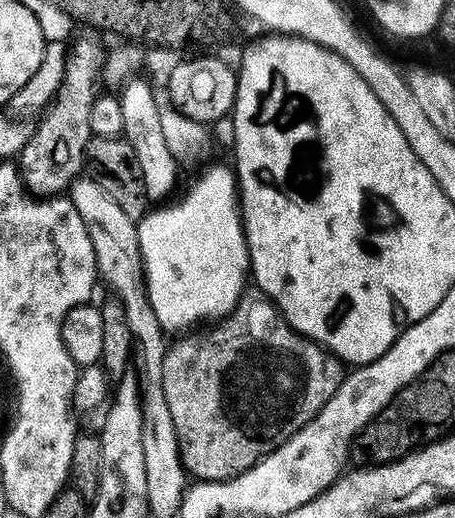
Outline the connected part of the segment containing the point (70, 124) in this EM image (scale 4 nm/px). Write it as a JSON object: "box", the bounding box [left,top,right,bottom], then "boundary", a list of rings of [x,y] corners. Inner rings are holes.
{"box":[18,37,106,198],"boundary":[[[80,37],[68,49],[66,59],[66,71],[62,75],[62,81],[58,87],[52,102],[43,110],[40,122],[35,122],[32,134],[26,141],[18,154],[18,168],[20,177],[24,180],[24,185],[33,197],[45,198],[55,197],[63,194],[71,186],[77,177],[85,172],[86,162],[84,159],[84,149],[88,146],[88,141],[92,137],[90,131],[90,107],[98,96],[96,83],[101,78],[101,71],[104,66],[106,49],[103,49],[92,37]]]}

